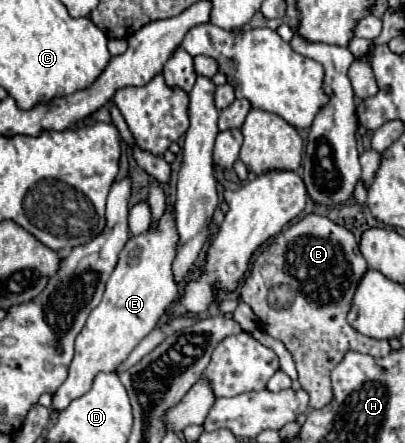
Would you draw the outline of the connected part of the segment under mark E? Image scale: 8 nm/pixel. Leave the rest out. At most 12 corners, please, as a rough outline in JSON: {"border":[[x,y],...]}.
{"border":[[178,232],[132,236],[76,336],[62,412],[116,372],[178,296]]}

